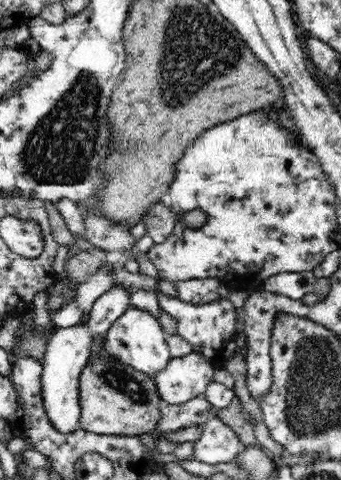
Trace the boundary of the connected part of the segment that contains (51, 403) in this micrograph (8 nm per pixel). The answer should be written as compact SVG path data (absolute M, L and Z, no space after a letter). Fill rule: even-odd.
M114 284L109 291L98 297L98 301L95 301L89 319L71 327L56 329L51 339L47 341L45 357L41 363L43 406L47 410L51 424L60 432L74 432L80 428L79 377L91 355L91 345L95 337L106 333L111 324L127 311L130 299L131 293L127 287Z

